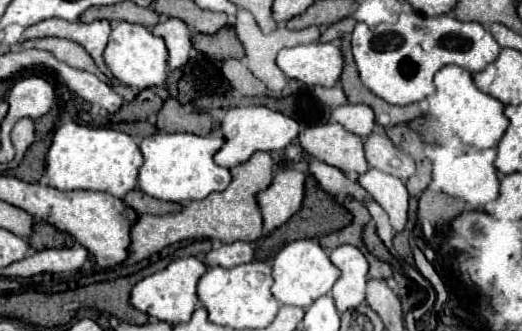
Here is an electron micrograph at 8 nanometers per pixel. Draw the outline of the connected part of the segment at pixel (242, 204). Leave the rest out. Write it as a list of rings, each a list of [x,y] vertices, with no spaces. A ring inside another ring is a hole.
[[[255,152],[251,160],[247,160],[241,166],[235,166],[231,174],[233,182],[227,186],[225,192],[215,192],[209,194],[205,200],[189,202],[177,214],[165,214],[165,216],[141,214],[131,230],[131,248],[129,248],[131,254],[122,265],[129,266],[141,262],[163,250],[165,246],[187,238],[209,238],[209,240],[217,238],[221,242],[237,242],[237,240],[255,242],[263,232],[263,218],[255,196],[273,182],[273,160],[267,152]]]

